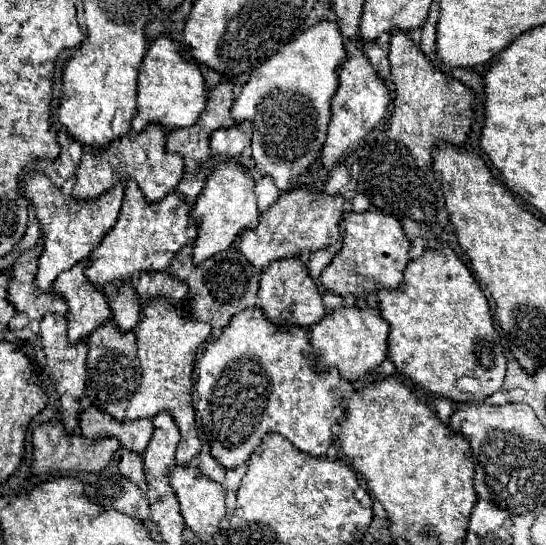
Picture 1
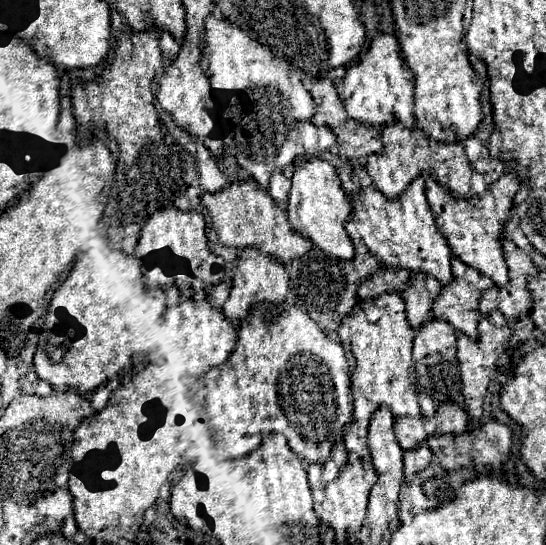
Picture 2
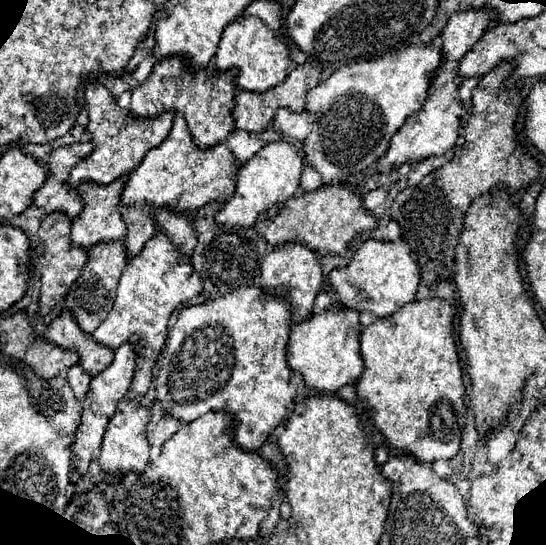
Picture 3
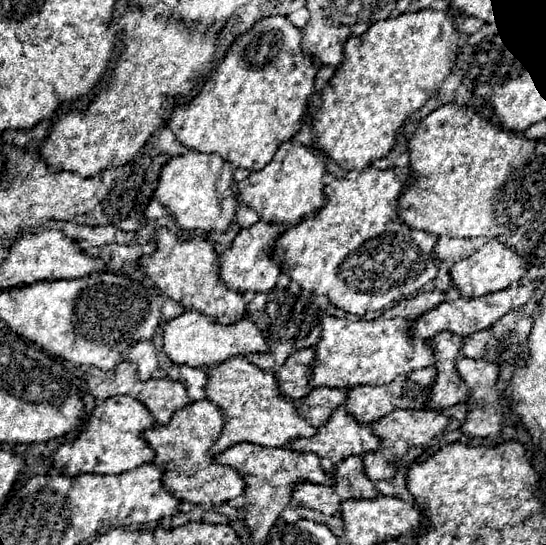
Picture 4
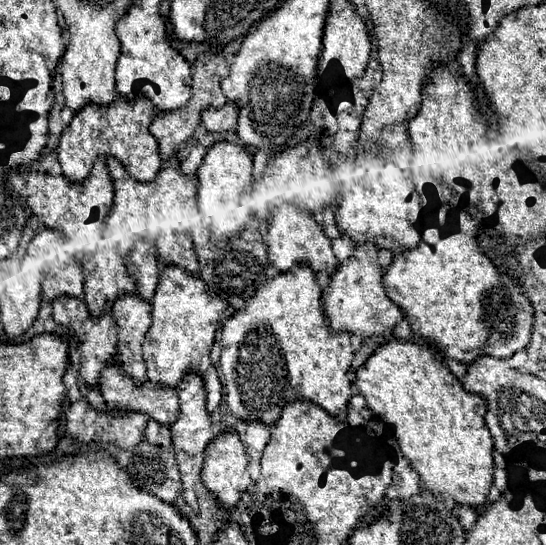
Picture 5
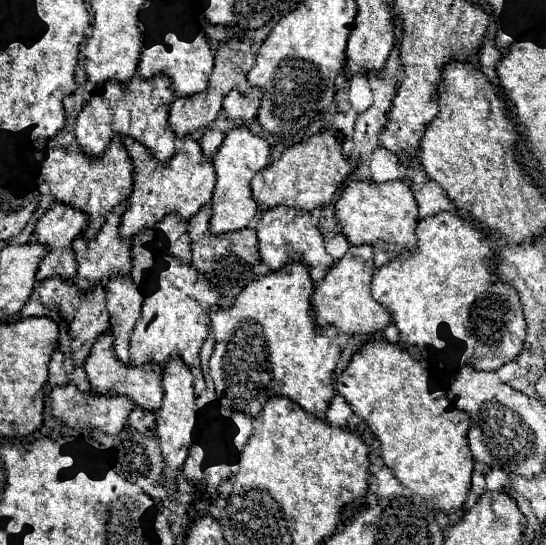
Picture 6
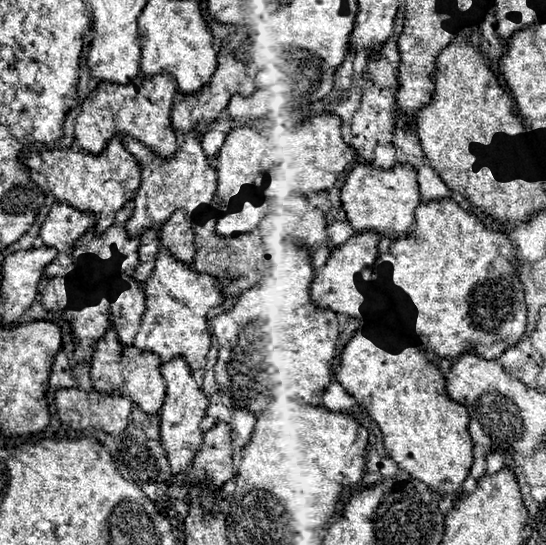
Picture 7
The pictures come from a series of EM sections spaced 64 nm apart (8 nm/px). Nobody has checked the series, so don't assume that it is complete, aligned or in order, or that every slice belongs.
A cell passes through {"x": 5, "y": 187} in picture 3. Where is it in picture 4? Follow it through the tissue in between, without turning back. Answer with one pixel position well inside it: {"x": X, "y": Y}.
{"x": 367, "y": 522}

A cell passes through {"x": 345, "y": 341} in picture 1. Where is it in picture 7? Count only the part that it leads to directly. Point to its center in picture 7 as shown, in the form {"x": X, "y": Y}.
{"x": 343, "y": 286}

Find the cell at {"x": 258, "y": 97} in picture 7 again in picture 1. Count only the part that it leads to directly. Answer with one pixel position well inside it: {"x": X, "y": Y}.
{"x": 230, "y": 142}

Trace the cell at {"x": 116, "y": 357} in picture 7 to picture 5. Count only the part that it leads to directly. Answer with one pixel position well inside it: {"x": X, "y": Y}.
{"x": 121, "y": 395}

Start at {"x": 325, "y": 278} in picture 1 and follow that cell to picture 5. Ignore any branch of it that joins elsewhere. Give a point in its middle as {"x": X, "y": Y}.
{"x": 387, "y": 212}

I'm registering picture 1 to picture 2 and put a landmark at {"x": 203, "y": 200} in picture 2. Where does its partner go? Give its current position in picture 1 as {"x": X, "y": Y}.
{"x": 345, "y": 195}

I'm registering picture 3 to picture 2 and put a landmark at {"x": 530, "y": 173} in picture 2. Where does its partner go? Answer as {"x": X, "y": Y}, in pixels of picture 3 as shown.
{"x": 78, "y": 78}

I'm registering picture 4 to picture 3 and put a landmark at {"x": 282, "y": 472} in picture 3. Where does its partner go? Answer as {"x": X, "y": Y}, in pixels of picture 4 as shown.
{"x": 414, "y": 131}

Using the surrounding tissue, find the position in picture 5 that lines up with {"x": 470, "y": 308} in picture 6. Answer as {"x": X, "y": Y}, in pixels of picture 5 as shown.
{"x": 480, "y": 292}

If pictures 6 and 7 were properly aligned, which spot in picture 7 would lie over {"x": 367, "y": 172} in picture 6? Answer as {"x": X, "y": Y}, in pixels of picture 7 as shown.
{"x": 366, "y": 165}

